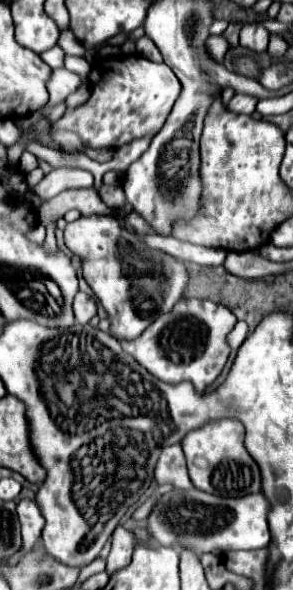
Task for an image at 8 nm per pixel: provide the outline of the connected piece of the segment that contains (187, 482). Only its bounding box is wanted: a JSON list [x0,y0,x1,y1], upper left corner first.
[155,445,193,489]

